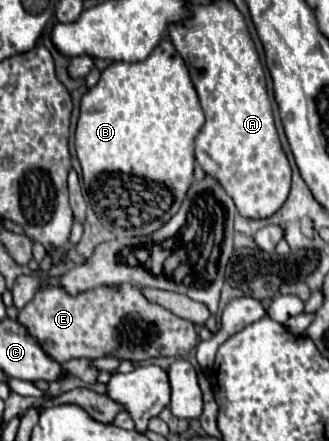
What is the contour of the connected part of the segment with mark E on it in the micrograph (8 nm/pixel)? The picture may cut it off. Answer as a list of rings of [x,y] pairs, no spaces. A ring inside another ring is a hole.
[[[121,283],[117,285],[117,291],[113,287],[99,287],[89,289],[77,295],[69,295],[59,285],[47,285],[37,291],[37,295],[19,311],[19,321],[27,327],[27,331],[39,339],[43,349],[59,363],[65,363],[69,359],[99,359],[99,357],[115,357],[119,361],[145,361],[151,357],[185,357],[195,345],[195,325],[187,319],[181,319],[173,315],[169,309],[147,301],[141,287],[133,283]]]

